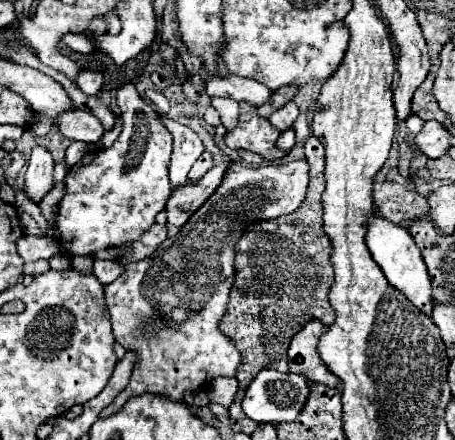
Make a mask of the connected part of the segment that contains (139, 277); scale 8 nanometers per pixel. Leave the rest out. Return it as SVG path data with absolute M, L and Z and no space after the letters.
M306 160L258 168L242 166L242 162L230 162L230 170L226 172L222 188L218 188L208 202L204 202L204 206L192 214L192 220L188 220L188 224L176 236L168 236L152 256L126 264L124 272L112 284L104 286L114 338L126 350L136 354L136 364L128 386L100 412L100 418L112 416L114 410L120 410L128 398L138 396L140 392L166 394L172 400L182 400L186 390L200 390L218 376L234 376L240 354L218 330L218 322L226 310L230 288L234 284L234 246L242 236L246 222L278 218L294 212L302 204L308 190L308 170L310 166Z

